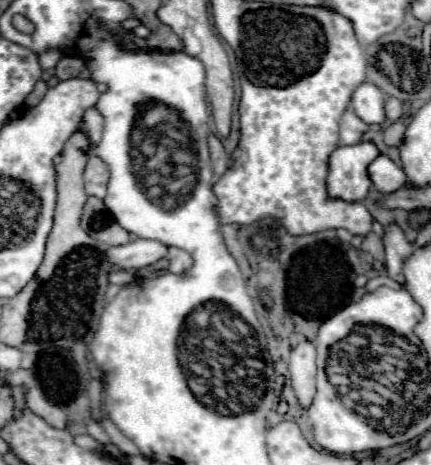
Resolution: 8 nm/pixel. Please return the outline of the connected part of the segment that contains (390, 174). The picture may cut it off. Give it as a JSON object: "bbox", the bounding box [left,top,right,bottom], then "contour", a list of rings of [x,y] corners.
{"bbox":[367,155,407,195],"contour":[[[379,155],[369,165],[367,173],[369,173],[369,179],[371,179],[373,187],[383,195],[395,193],[395,191],[399,191],[399,187],[405,187],[405,183],[407,183],[401,167],[397,163],[393,163],[387,155]]]}

